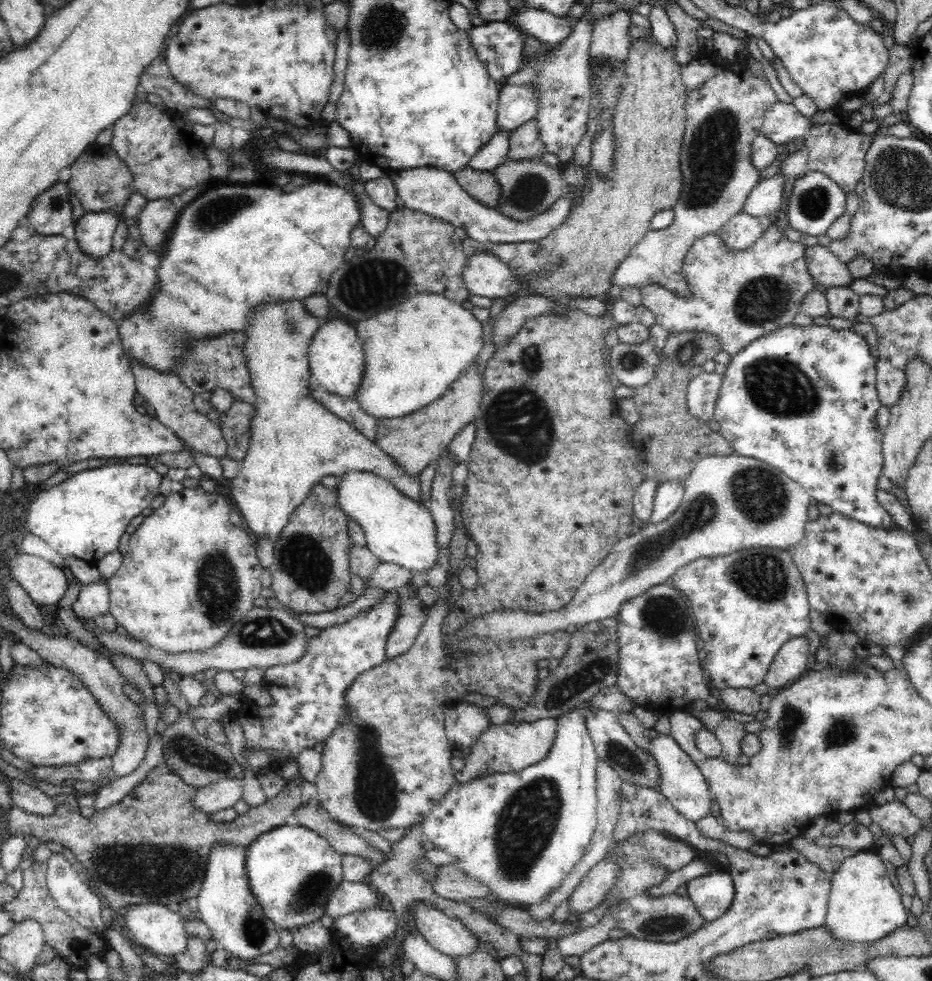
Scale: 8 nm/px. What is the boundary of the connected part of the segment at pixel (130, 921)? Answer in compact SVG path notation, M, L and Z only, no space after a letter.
M132 904L126 910L124 922L132 942L142 950L152 950L156 956L164 954L174 960L174 956L188 948L188 934L182 916L164 904Z

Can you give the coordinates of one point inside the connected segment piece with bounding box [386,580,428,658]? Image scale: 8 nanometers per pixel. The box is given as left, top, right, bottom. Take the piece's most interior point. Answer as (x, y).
(412, 614)

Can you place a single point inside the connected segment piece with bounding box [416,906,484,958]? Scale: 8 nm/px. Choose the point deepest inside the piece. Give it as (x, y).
(448, 935)

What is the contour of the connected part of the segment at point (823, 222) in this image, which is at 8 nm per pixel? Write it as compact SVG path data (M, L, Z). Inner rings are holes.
M810 170L808 174L800 176L794 186L792 186L792 196L788 202L788 226L808 234L808 236L820 236L826 234L828 228L842 216L846 214L846 194L836 186L826 174Z

